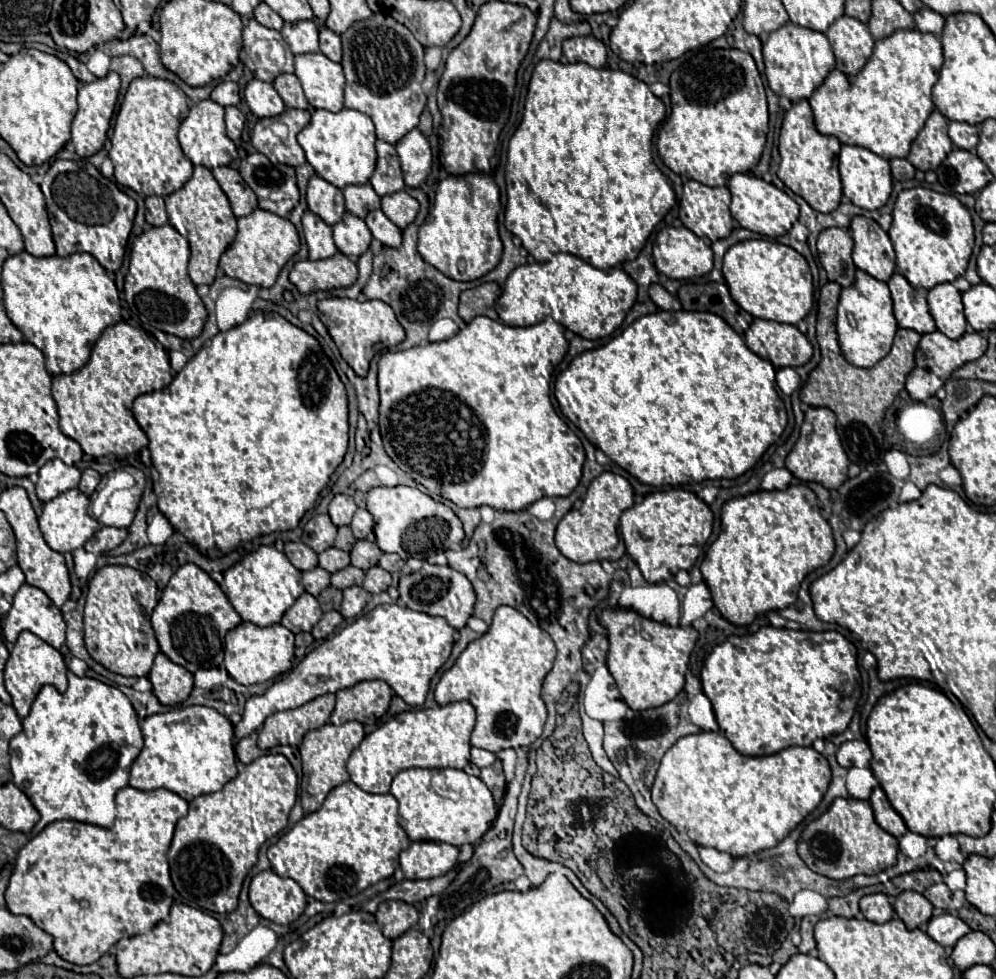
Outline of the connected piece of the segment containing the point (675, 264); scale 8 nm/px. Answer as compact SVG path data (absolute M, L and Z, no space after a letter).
M665 227L657 233L653 259L659 273L671 279L693 279L713 269L711 247L687 227Z

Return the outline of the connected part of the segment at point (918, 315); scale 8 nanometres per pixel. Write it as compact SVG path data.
M893 273L887 285L891 291L893 313L899 327L913 329L917 333L929 333L937 329L925 301L925 291L915 289L901 273Z

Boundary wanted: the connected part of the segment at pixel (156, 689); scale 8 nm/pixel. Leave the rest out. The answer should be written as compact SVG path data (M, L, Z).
M157 653L155 663L149 671L149 679L153 683L153 693L163 705L179 705L183 703L193 689L193 673L185 667L173 663L165 653Z

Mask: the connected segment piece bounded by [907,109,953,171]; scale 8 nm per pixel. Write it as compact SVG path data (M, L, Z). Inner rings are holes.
M933 109L929 119L925 121L925 127L911 143L911 151L907 159L913 163L913 167L921 171L929 171L929 169L937 169L951 149L953 143L947 135L947 117L943 117L937 109Z

